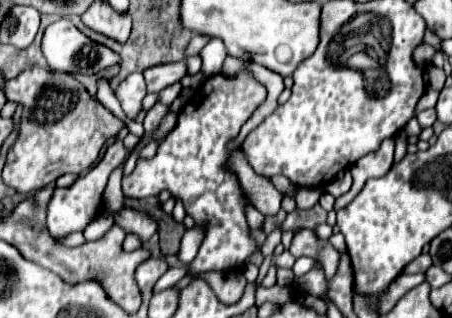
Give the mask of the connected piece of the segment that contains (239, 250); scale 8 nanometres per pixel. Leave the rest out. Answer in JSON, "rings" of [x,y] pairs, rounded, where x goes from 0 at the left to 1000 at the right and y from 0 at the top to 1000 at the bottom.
{"rings":[[[551,214],[515,239],[476,233],[458,245],[423,302],[409,340],[427,352],[396,352],[396,384],[383,415],[352,453],[347,484],[316,516],[303,516],[285,553],[272,553],[272,610],[285,623],[330,623],[369,597],[387,629],[409,642],[409,667],[431,692],[431,711],[454,704],[449,761],[431,818],[414,843],[414,874],[454,855],[533,849],[551,805],[573,786],[573,767],[551,730],[546,648],[560,648],[542,610],[524,547],[507,528],[511,491],[529,465],[507,465],[507,447],[529,421],[533,396],[586,321],[591,283],[564,252]]]}

